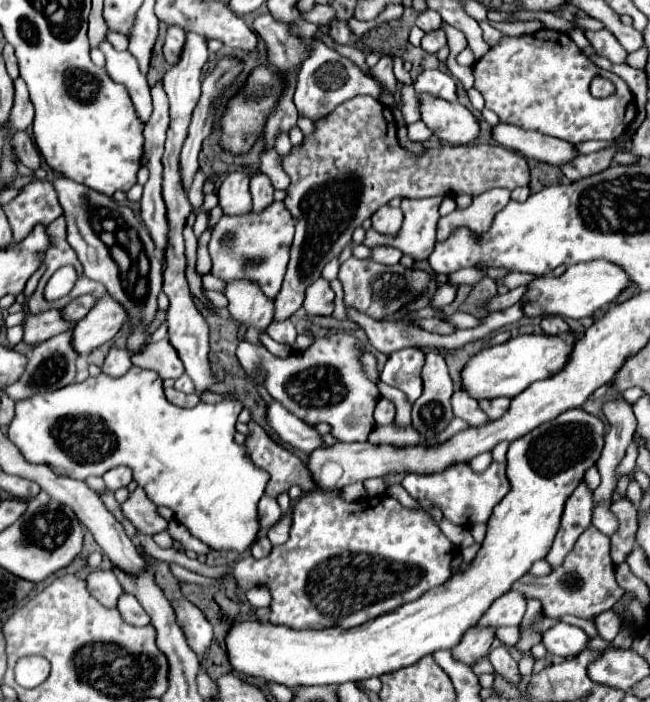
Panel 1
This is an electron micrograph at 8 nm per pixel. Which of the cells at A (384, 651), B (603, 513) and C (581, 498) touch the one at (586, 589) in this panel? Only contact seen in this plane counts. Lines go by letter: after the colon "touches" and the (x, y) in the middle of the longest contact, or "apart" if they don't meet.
A: touches (519, 578)
B: touches (600, 530)
C: touches (572, 547)

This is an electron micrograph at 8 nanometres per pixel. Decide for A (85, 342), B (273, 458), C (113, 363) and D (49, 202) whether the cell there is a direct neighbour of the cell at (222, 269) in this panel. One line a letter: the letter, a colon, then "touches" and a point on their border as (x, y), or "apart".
A: apart
B: apart
C: apart
D: apart

